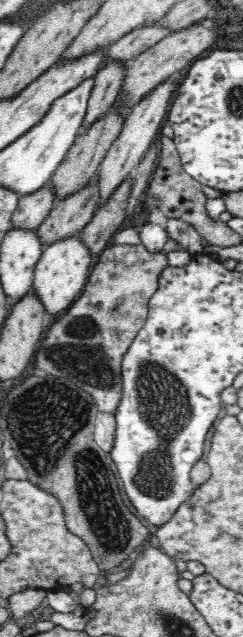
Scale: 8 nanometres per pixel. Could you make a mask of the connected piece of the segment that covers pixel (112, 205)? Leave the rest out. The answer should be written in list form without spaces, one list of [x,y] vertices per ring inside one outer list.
[[[129,175],[105,203],[100,203],[91,221],[79,232],[80,239],[91,250],[92,255],[99,255],[111,241],[128,212],[128,201],[132,188],[132,175]]]

